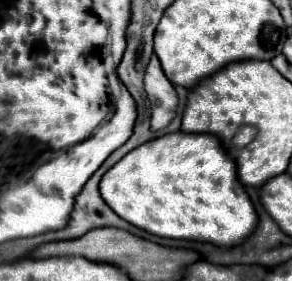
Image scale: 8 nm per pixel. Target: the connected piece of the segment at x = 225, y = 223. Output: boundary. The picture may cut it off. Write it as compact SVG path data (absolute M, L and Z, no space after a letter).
M171 132L133 148L103 174L99 192L117 216L161 238L235 246L257 226L255 208L237 178L235 162L209 134Z

